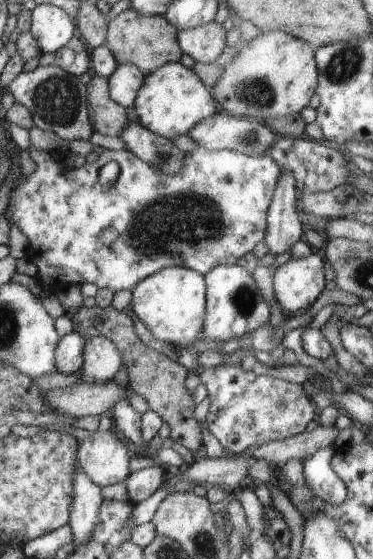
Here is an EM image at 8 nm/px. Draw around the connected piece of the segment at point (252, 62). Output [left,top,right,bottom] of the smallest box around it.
[211,30,318,124]

